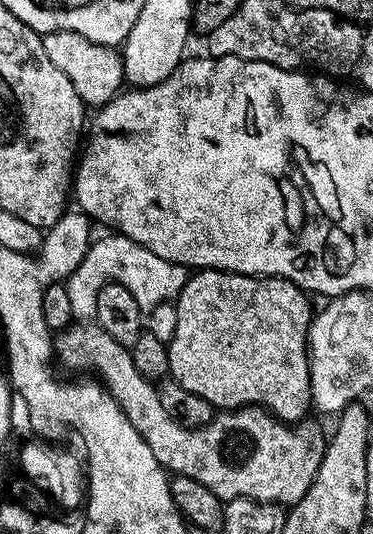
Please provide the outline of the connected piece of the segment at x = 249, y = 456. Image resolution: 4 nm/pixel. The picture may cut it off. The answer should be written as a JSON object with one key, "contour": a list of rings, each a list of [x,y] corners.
{"contour":[[[75,321],[58,332],[53,339],[53,355],[57,363],[71,371],[83,371],[86,367],[92,367],[99,374],[98,382],[117,401],[117,405],[123,410],[133,429],[137,429],[145,445],[153,449],[153,457],[157,457],[160,465],[175,475],[201,481],[201,485],[205,485],[205,489],[209,489],[219,499],[256,499],[262,503],[294,505],[305,497],[315,474],[318,473],[328,440],[311,421],[303,421],[298,425],[284,423],[276,419],[270,411],[252,405],[220,410],[204,427],[183,427],[173,421],[169,413],[165,413],[165,409],[161,409],[156,384],[137,373],[130,350],[113,341],[113,337],[109,337],[109,333],[105,333],[105,329],[101,329],[94,321]]]}

